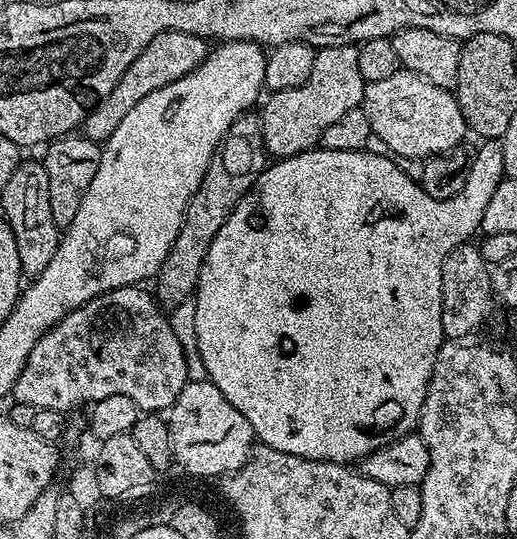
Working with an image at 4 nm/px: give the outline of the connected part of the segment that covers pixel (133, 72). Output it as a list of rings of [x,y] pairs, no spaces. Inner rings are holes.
[[[183,32],[156,34],[156,38],[152,38],[152,42],[144,46],[144,50],[140,50],[136,62],[128,66],[120,82],[116,82],[112,94],[108,94],[87,114],[80,125],[81,135],[88,137],[89,140],[104,142],[110,137],[112,130],[120,126],[124,114],[128,114],[128,110],[132,110],[132,106],[140,102],[140,98],[148,98],[152,90],[160,90],[160,86],[168,86],[168,82],[176,82],[176,78],[184,78],[184,74],[199,68],[204,62],[207,51],[208,41],[202,36]]]

